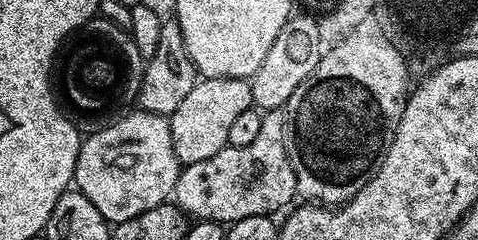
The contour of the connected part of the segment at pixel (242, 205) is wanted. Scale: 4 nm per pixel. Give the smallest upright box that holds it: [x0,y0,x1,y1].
[173,111,297,224]

